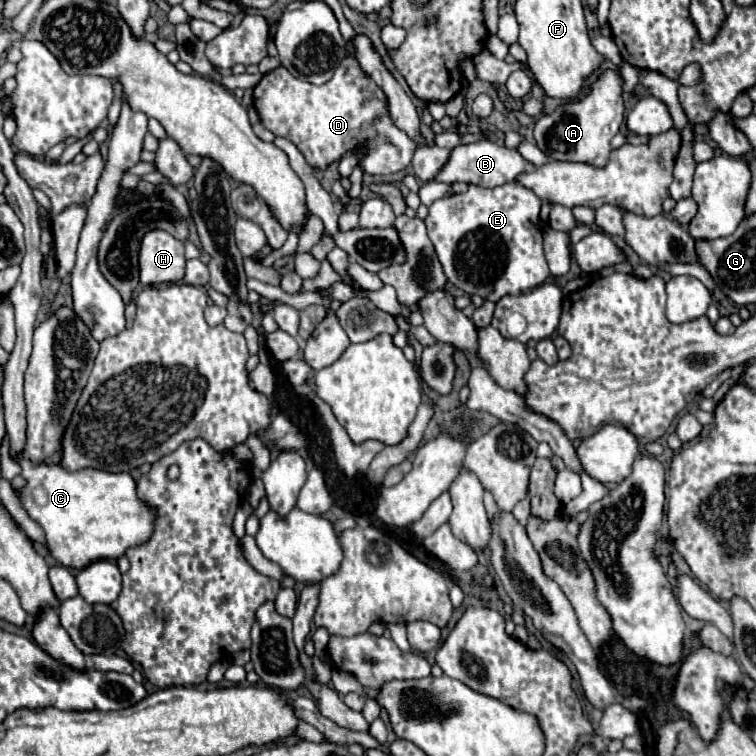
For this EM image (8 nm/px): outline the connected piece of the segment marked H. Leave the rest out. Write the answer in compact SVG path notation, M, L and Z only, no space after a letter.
M165 230L147 232L139 252L141 284L169 284L185 276L185 246Z

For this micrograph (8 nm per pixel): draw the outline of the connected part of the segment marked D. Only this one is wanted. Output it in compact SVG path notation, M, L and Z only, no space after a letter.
M345 56L335 76L321 86L297 80L279 66L267 72L253 88L253 106L267 130L291 140L305 154L307 162L319 170L325 170L347 152L363 152L357 166L365 174L387 176L405 170L417 148L417 144L389 120L385 94L363 74L353 56Z

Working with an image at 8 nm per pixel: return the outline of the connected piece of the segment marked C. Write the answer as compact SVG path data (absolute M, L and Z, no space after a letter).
M25 458L17 462L27 480L19 498L29 516L43 526L49 552L63 566L81 570L97 560L117 560L127 548L151 538L157 512L137 496L137 484L129 472L113 474L93 468L67 472L61 466L35 466Z

